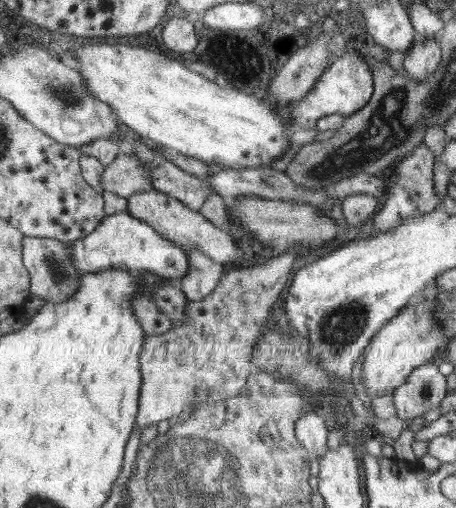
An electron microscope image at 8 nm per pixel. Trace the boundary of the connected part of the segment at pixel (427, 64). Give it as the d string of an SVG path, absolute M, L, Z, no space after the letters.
M436 38L412 42L404 52L402 62L404 70L412 80L423 81L429 73L433 73L435 67L439 66L440 46Z

